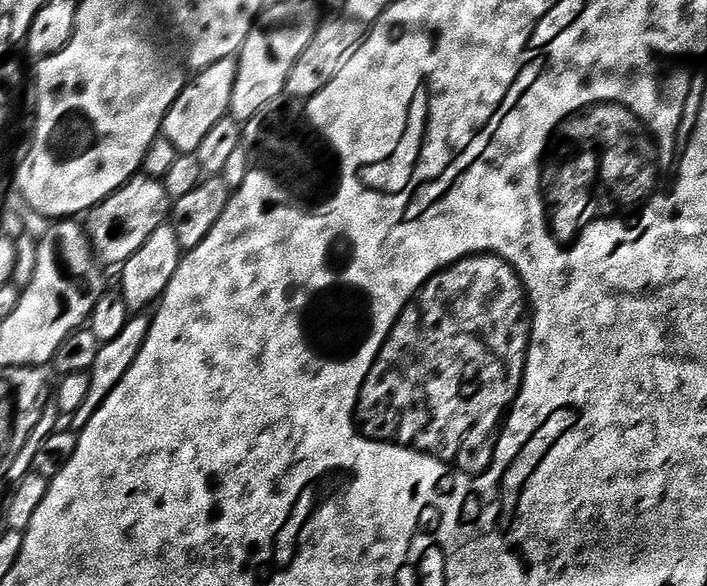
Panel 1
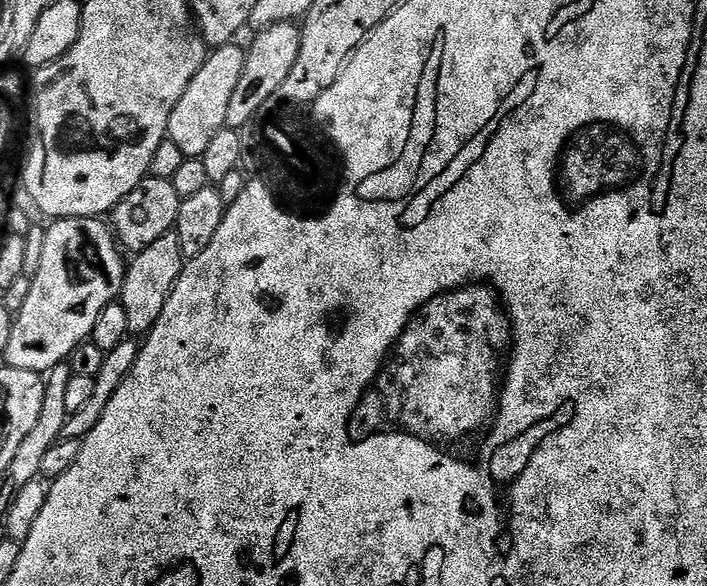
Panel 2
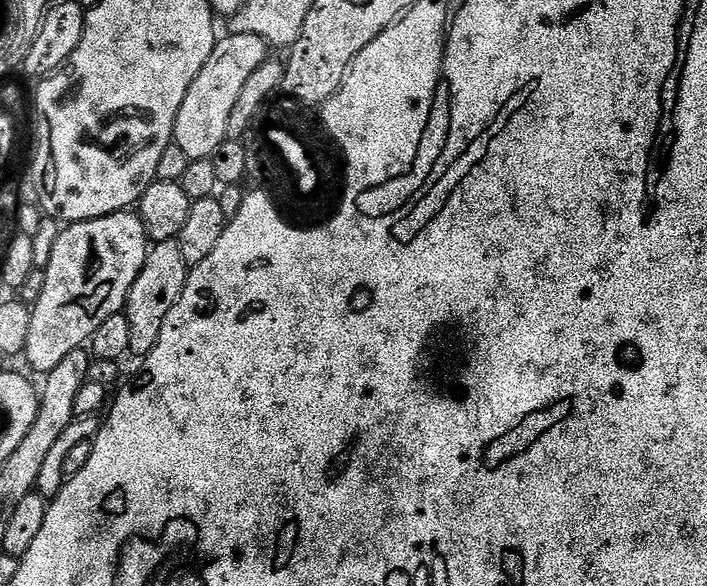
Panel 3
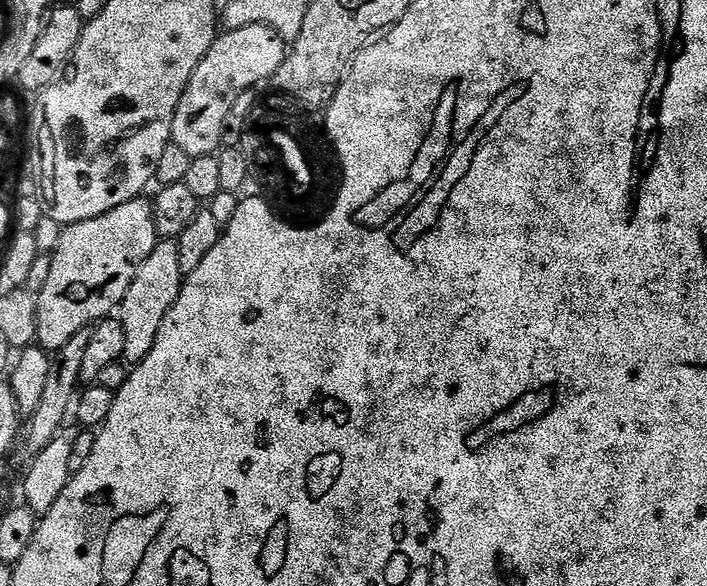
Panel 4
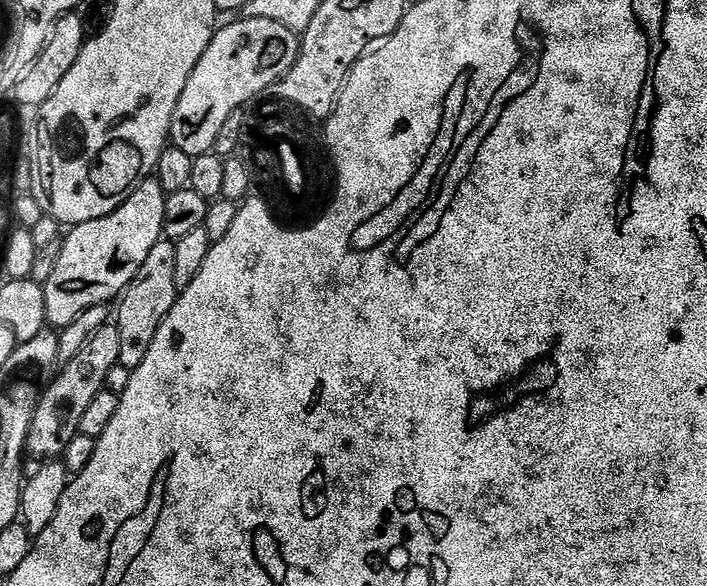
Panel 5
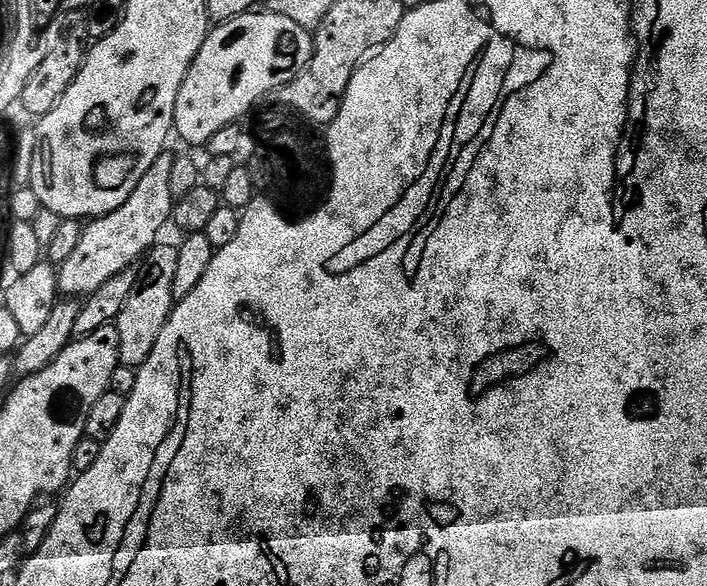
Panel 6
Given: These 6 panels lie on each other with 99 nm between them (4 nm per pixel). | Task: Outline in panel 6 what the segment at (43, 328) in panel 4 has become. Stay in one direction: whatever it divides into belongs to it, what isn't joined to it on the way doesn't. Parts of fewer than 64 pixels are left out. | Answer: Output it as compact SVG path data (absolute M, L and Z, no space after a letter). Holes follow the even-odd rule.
M165 150L154 166L142 174L142 182L134 186L134 194L130 194L118 210L97 216L83 225L84 233L82 238L78 238L74 254L70 254L70 258L66 258L66 262L58 268L56 286L65 297L89 296L98 290L98 286L106 286L110 278L131 269L155 245L157 231L172 218L174 197L170 190L170 170L173 159L173 153Z

